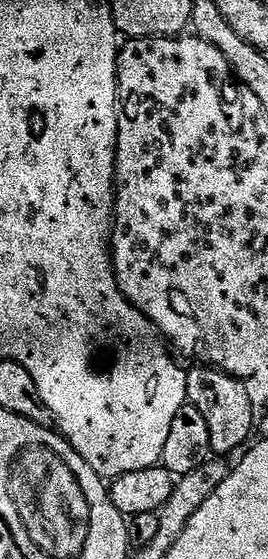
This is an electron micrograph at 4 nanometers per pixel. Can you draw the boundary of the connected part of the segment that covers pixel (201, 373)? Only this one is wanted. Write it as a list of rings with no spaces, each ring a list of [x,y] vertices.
[[[203,364],[197,365],[196,370],[189,369],[188,376],[188,402],[206,420],[206,428],[210,428],[210,448],[213,455],[229,456],[252,434],[252,398],[243,381],[223,374],[220,370]]]

